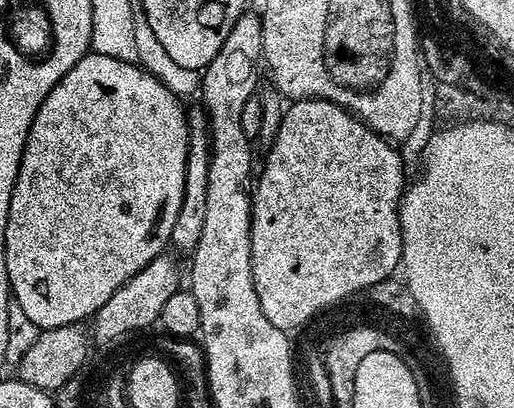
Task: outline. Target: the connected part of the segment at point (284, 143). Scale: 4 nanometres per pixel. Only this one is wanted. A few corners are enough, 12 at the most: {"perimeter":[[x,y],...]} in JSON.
{"perimeter":[[286,107],[251,199],[269,324],[392,277],[402,153]]}

